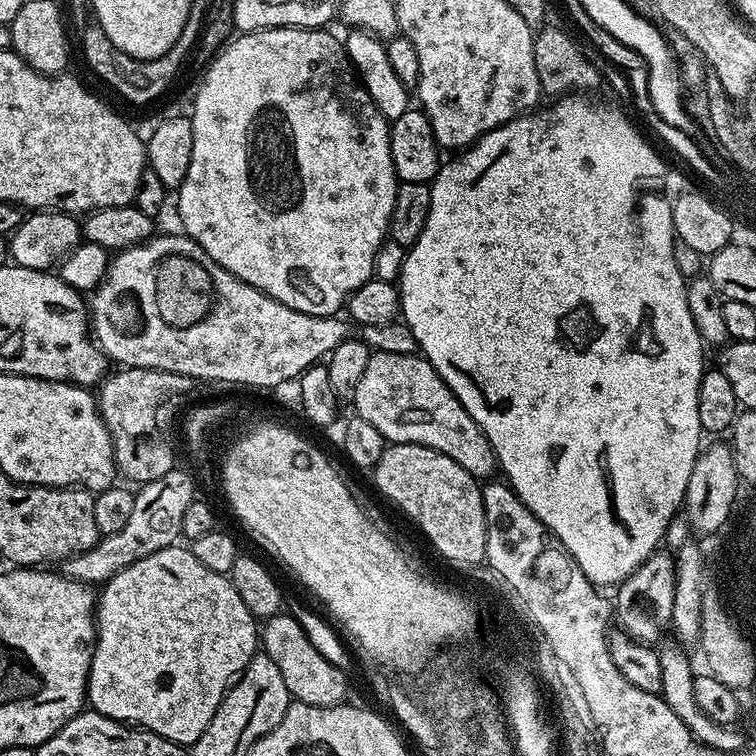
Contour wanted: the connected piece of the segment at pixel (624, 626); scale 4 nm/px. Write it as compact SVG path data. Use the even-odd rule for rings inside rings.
M657 550L642 562L615 589L614 620L619 631L625 632L632 640L649 646L671 625L671 610L674 608L676 562L673 553L668 550Z

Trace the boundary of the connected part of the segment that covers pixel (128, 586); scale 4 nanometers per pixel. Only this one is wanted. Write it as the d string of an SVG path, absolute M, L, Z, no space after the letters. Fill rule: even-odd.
M180 547L163 548L146 558L135 560L130 566L126 566L126 570L111 576L107 584L99 589L96 601L96 646L92 650L86 704L91 711L111 720L119 720L121 724L153 732L181 746L191 746L194 742L198 742L198 738L202 738L206 726L210 726L218 706L224 700L224 695L236 683L240 673L248 667L253 656L257 655L258 620L250 614L250 610L246 610L246 602L238 598L238 590L234 590L228 576L218 574L214 570L206 570L206 566L202 566L202 562L194 558L191 547Z

